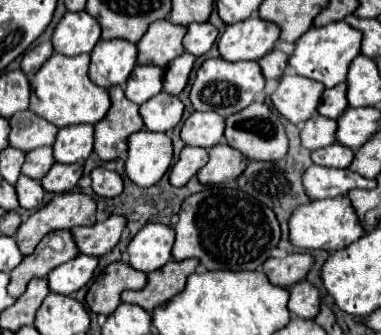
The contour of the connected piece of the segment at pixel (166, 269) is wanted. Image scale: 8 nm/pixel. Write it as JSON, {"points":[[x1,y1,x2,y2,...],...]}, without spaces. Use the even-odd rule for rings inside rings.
{"points":[[188,258,188,260,182,260,182,262,170,260,160,270,154,270,154,272,148,274,148,282,142,290,138,290,138,292,124,290,122,302,138,304,146,312,152,312,158,304,168,302,172,296,176,296,178,292,184,290,186,278,192,272,196,272,198,264,200,262,196,258]]}

